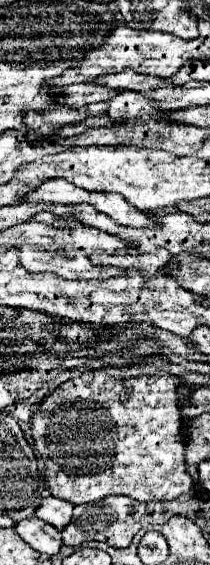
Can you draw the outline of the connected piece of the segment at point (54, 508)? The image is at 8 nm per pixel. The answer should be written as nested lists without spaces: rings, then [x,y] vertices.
[[[49,495],[49,497],[41,499],[41,505],[35,509],[35,517],[51,523],[53,527],[57,527],[61,531],[71,521],[71,511],[73,511],[71,503],[59,501],[57,497]]]

